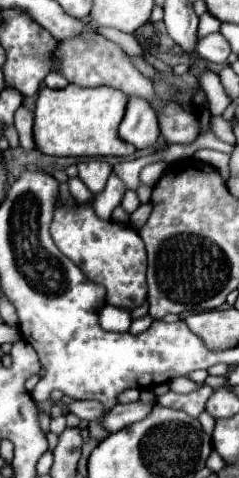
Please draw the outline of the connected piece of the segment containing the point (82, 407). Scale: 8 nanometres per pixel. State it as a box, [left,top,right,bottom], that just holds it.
[67,401,103,421]

